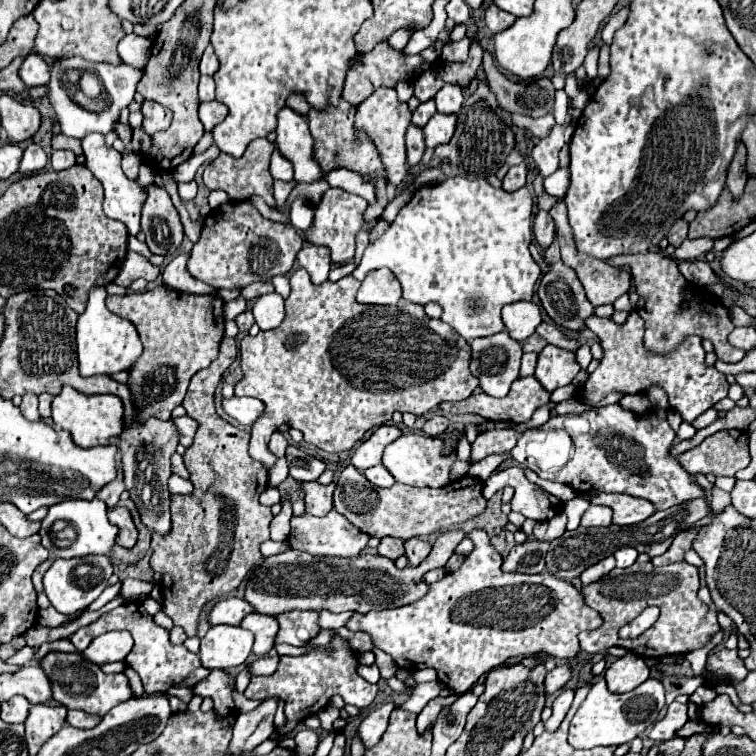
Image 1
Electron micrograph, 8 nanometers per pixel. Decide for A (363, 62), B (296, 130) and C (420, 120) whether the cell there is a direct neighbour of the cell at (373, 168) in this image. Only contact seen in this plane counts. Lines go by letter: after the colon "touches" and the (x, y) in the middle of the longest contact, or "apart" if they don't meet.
A: touches (349, 102)
B: touches (313, 147)
C: apart

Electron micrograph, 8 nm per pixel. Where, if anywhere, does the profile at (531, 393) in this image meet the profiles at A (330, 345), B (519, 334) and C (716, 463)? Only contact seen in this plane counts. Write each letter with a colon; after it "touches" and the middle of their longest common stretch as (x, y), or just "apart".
A: touches (457, 400)
B: apart
C: apart

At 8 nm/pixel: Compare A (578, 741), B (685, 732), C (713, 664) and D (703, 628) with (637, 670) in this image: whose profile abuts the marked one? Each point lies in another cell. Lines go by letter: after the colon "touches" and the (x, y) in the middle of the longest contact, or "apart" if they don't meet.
A: touches (624, 691)
B: apart
C: apart
D: touches (636, 654)

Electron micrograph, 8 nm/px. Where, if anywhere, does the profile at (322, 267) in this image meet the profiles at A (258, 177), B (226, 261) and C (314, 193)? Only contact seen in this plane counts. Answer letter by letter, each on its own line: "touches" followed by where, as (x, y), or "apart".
A: apart
B: touches (298, 251)
C: apart

